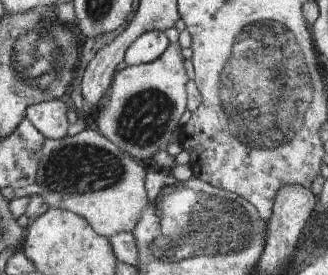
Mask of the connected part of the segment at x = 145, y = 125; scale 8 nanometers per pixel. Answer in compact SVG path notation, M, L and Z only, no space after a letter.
M174 42L159 59L153 60L151 63L117 70L105 99L97 107L96 126L99 128L99 132L112 141L112 144L116 144L122 153L128 153L128 156L132 156L136 161L152 158L158 150L165 150L166 146L173 142L172 134L178 126L180 116L186 110L188 76L184 70L184 57L181 51L180 44Z

